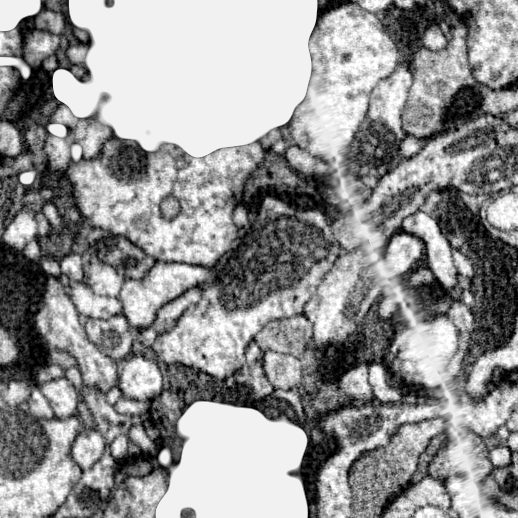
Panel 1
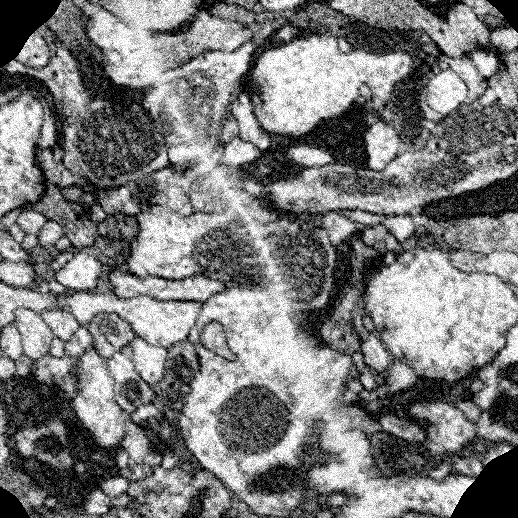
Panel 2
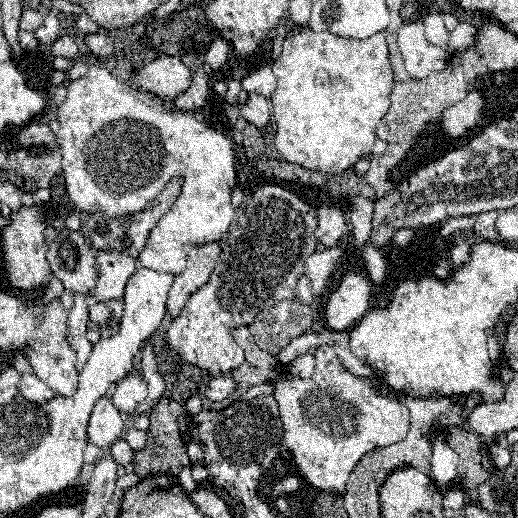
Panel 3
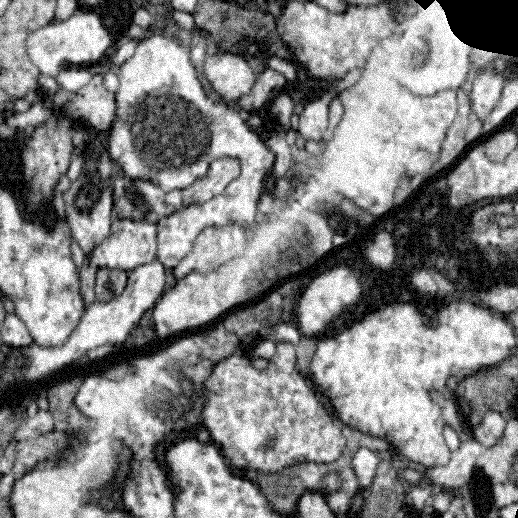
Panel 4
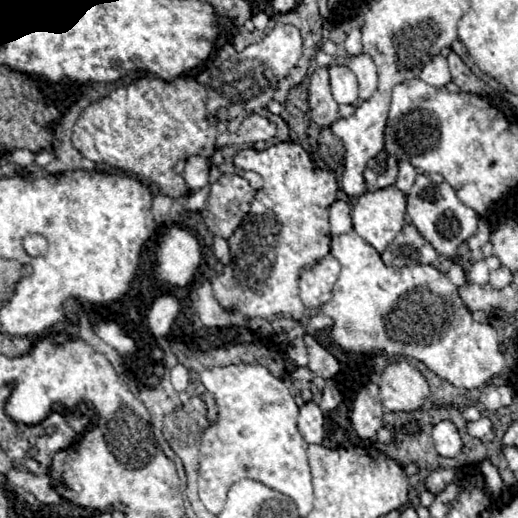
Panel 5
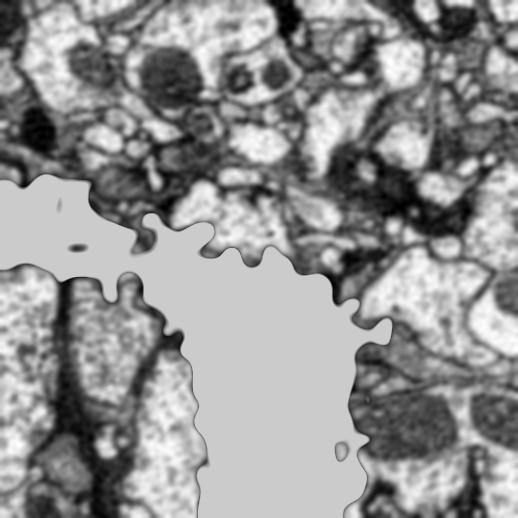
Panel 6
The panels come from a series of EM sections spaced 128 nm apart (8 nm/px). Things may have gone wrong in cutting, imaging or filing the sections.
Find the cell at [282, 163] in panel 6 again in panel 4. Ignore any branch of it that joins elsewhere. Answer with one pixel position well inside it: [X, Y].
[131, 243]

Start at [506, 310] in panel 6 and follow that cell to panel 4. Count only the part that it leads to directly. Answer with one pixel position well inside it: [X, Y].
[437, 56]

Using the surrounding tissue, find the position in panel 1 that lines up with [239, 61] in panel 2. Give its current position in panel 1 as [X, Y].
[410, 415]

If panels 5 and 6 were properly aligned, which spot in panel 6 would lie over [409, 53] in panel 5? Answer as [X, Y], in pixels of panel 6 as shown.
[93, 66]

